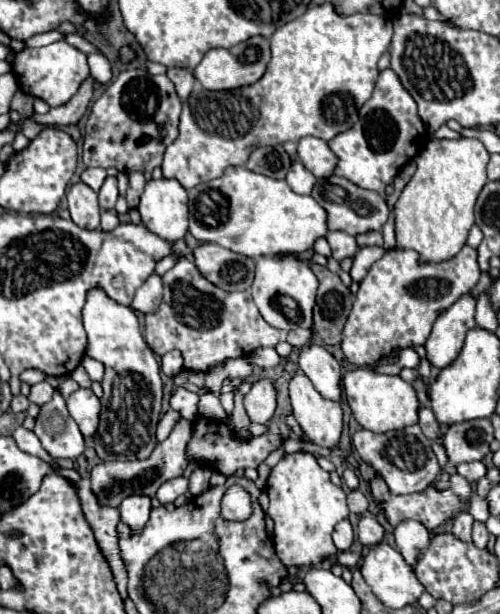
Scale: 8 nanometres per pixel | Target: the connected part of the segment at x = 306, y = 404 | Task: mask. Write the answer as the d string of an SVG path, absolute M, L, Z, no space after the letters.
M297 372L289 382L293 414L307 438L317 446L335 448L343 430L343 410L337 400L321 396L305 374Z

